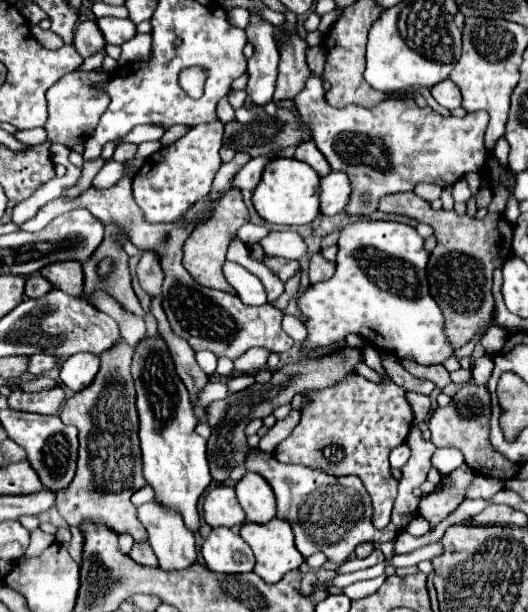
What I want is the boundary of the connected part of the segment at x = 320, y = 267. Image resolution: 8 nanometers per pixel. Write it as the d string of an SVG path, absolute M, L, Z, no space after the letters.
M320 251L310 255L310 283L318 283L330 279L334 275L334 263L326 261Z

